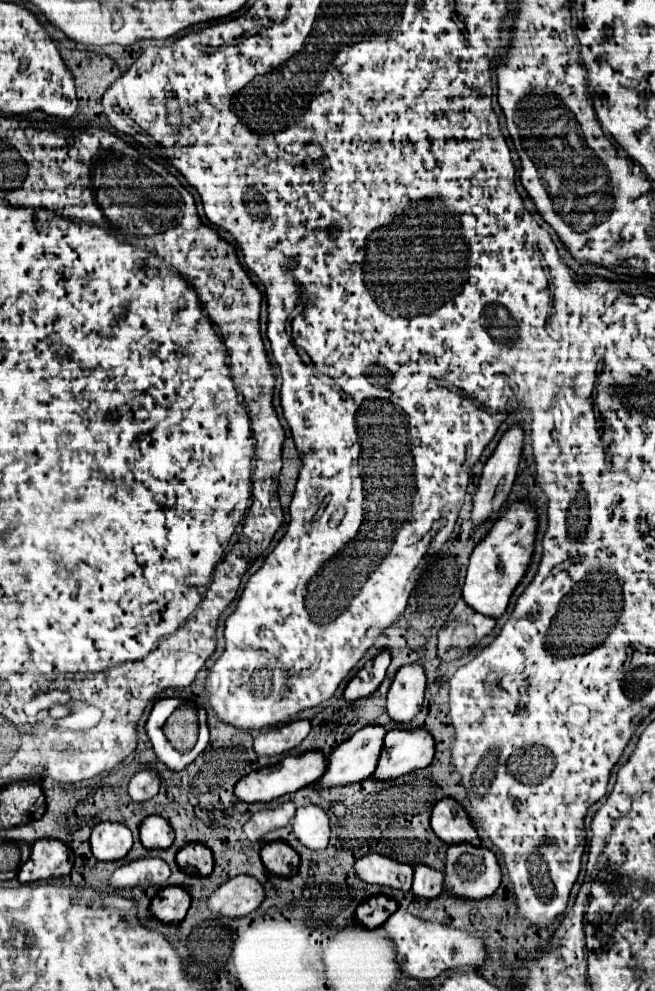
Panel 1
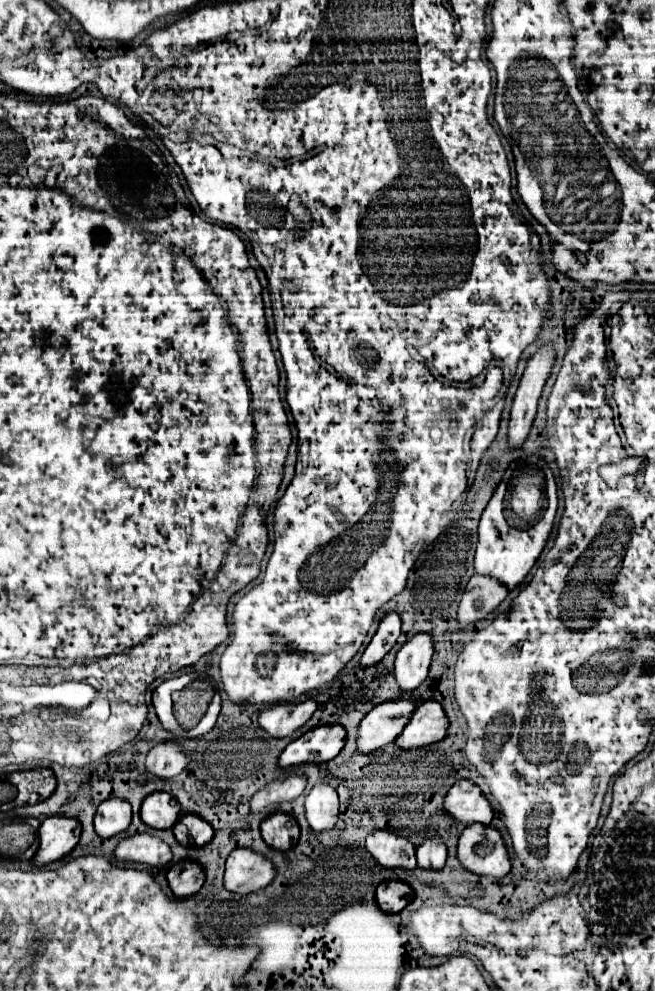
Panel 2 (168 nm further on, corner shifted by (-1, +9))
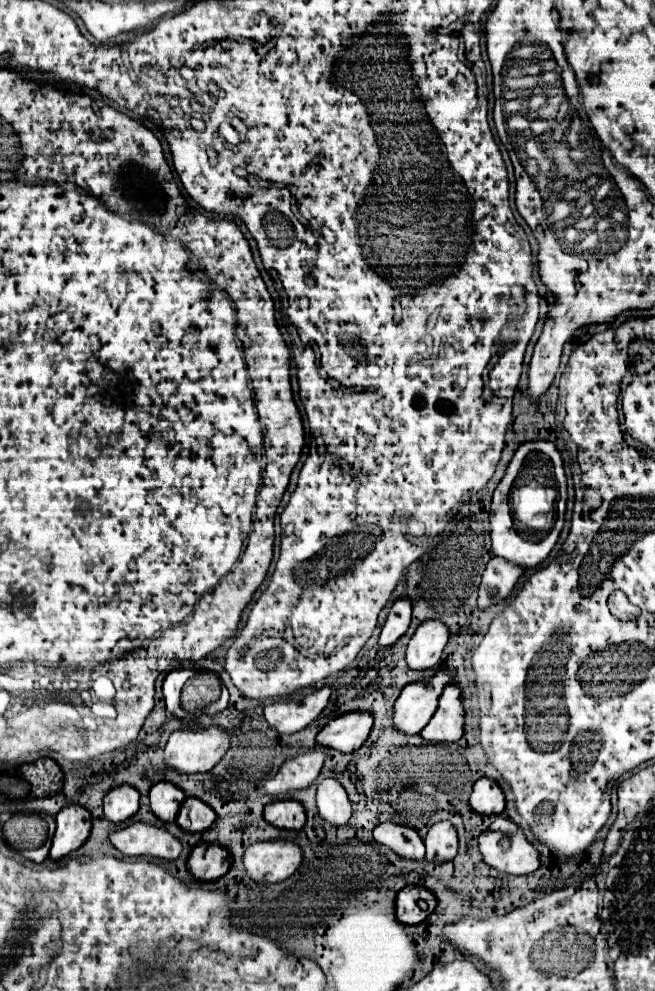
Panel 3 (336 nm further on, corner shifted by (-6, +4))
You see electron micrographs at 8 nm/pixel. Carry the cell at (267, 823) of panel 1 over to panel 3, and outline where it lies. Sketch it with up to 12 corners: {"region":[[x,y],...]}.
{"region":[[324,750],[286,760],[266,782],[272,796],[302,790],[320,774]]}

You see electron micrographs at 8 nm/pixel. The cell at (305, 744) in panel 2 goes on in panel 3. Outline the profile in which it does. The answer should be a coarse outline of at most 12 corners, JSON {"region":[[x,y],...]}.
{"region":[[366,710],[342,714],[316,742],[344,754],[366,742],[374,718]]}

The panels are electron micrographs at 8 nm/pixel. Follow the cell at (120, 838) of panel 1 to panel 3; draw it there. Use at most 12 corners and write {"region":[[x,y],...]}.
{"region":[[114,786],[104,796],[104,816],[124,822],[138,812],[138,790]]}

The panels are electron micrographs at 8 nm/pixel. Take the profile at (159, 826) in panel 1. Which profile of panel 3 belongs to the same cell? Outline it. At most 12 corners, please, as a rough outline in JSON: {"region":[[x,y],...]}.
{"region":[[156,782],[150,808],[174,822],[186,794],[172,782]]}

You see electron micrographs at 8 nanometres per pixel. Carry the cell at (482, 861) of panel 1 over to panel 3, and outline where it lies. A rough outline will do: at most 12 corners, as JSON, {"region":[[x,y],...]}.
{"region":[[498,816],[478,842],[500,872],[530,874],[540,852],[522,828]]}

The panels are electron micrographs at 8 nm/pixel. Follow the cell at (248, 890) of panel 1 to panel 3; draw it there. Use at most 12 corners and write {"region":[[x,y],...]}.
{"region":[[290,840],[252,844],[244,854],[248,876],[282,882],[302,864]]}

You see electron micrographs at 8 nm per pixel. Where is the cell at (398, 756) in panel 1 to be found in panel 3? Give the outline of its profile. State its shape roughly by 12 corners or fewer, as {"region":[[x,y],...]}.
{"region":[[448,684],[424,740],[458,742],[464,704],[458,684]]}

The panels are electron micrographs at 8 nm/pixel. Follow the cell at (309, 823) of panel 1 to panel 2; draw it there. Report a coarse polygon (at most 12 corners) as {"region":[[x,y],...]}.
{"region":[[315,785],[305,815],[315,833],[333,829],[339,799],[329,785]]}

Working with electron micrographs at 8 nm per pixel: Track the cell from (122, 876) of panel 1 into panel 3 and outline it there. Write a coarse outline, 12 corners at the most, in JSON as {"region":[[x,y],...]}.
{"region":[[134,822],[110,834],[124,856],[174,860],[180,840],[164,826]]}

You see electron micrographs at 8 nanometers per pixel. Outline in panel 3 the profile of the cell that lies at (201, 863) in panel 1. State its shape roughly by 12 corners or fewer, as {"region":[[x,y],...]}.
{"region":[[186,798],[176,816],[186,832],[204,832],[216,812],[198,798]]}

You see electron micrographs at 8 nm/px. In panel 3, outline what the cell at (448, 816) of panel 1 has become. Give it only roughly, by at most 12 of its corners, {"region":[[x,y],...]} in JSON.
{"region":[[480,778],[470,806],[478,814],[500,814],[506,798],[498,782]]}

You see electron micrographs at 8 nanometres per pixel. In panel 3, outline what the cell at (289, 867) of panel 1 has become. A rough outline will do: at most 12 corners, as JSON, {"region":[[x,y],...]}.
{"region":[[296,800],[266,804],[266,822],[300,830],[306,822],[304,806]]}

